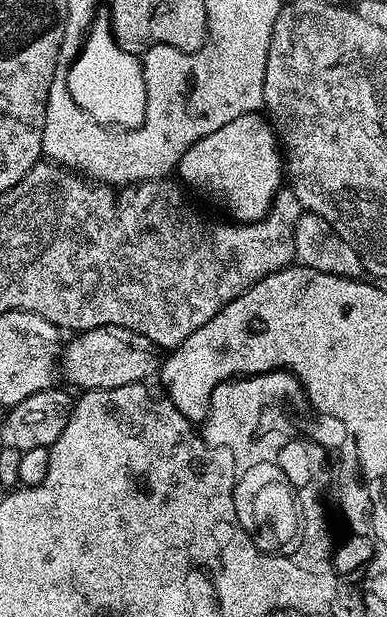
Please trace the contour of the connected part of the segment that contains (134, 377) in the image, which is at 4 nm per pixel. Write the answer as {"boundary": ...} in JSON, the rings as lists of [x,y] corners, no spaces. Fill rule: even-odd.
{"boundary":[[[95,327],[76,334],[73,342],[64,346],[59,362],[59,373],[70,381],[70,386],[78,385],[78,390],[110,389],[148,382],[149,376],[156,374],[163,364],[163,353],[147,335],[131,331],[127,327]]]}

